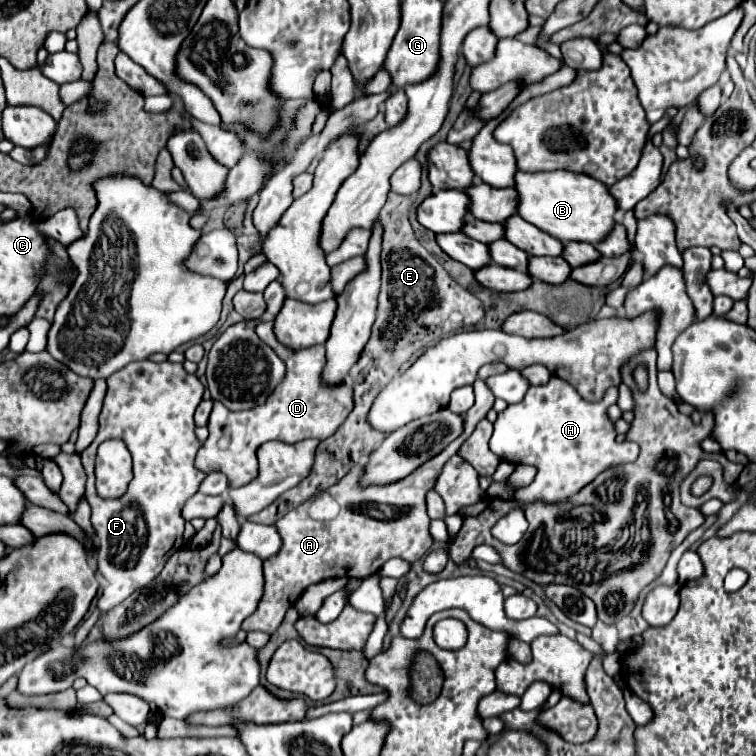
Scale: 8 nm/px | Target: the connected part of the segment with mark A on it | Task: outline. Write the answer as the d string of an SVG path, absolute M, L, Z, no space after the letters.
M481 379L473 383L473 389L475 389L475 405L463 415L463 433L459 435L459 439L447 445L439 455L423 463L419 471L413 471L407 479L401 479L399 483L391 483L387 487L359 489L357 481L363 467L355 467L355 471L347 473L347 477L343 477L337 485L327 489L327 495L331 495L339 505L339 513L333 519L329 521L313 519L309 515L309 507L313 501L307 501L297 509L289 511L285 517L281 517L275 523L281 533L283 547L279 555L263 561L265 595L257 611L243 621L241 629L245 631L261 629L271 635L277 631L285 613L291 609L291 605L295 605L295 601L309 585L335 577L365 579L375 575L383 567L383 563L393 557L401 557L413 563L431 551L433 535L429 533L431 519L427 515L427 501L425 501L427 491L435 487L437 477L443 465L447 463L447 459L453 457L459 451L459 447L469 439L477 423L485 419L487 411L493 407L495 401L495 397Z

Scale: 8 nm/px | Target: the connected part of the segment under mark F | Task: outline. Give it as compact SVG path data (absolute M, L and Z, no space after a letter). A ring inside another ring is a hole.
M143 361L143 363L131 363L131 367L123 367L123 371L117 371L107 379L107 393L103 399L103 409L99 415L99 433L93 439L93 443L81 453L81 461L87 473L87 487L85 487L85 497L91 505L91 523L95 529L95 537L99 541L99 567L97 571L105 577L107 585L97 601L97 607L101 613L111 611L117 607L121 601L125 601L133 591L145 587L151 583L161 569L165 567L167 559L183 547L183 527L185 519L181 515L181 509L185 503L191 499L191 495L197 493L199 483L205 479L201 471L193 467L193 459L201 443L195 437L195 423L193 423L193 413L197 405L201 403L205 393L203 383L199 377L189 375L183 365L179 363L153 363L153 361ZM107 439L121 439L125 441L127 449L133 455L133 481L129 483L127 493L121 499L101 499L95 493L95 457L97 457L97 447L107 441Z

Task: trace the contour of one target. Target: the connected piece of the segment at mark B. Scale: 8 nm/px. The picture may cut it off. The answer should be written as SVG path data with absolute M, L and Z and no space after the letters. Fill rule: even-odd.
M517 171L515 175L517 185L515 189L521 195L519 215L533 223L535 227L543 229L545 233L557 237L563 243L583 241L591 245L599 245L615 227L615 213L617 201L609 193L609 189L595 181L585 173L573 171L549 171L549 173L523 173Z

